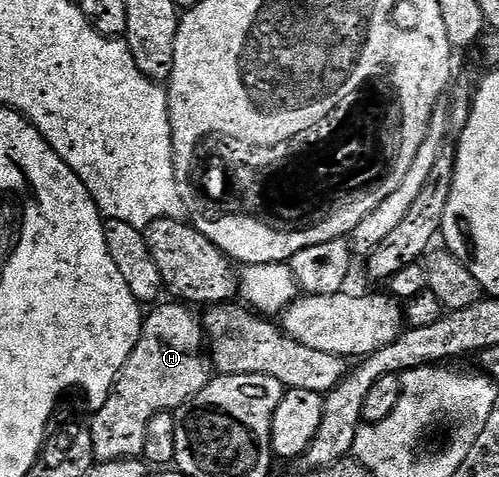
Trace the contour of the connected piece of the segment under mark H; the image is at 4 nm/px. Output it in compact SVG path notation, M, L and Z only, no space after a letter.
M159 303L157 305L159 308L151 316L149 313L143 319L140 342L136 342L136 350L132 350L128 362L122 367L122 372L115 380L114 388L108 394L104 406L93 413L94 421L89 421L88 427L95 461L128 460L141 457L148 422L152 422L156 414L177 410L184 401L195 396L212 378L211 365L204 355L204 329L199 317L197 315L194 317L190 313L193 311L181 303L169 303Z

